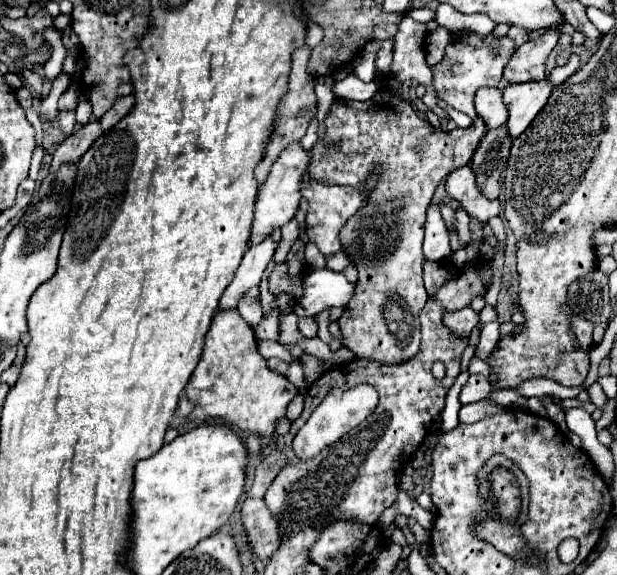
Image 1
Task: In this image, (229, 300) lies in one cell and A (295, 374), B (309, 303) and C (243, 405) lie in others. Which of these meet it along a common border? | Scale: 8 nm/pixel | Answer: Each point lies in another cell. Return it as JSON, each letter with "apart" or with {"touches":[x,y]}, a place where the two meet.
{"A":"apart","B":"apart","C":{"touches":[227,309]}}

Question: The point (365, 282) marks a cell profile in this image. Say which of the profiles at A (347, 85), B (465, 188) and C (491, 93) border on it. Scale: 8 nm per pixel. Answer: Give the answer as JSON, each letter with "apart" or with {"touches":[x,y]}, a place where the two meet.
{"A":{"touches":[360,100]},"B":{"touches":[457,168]},"C":{"touches":[483,121]}}

